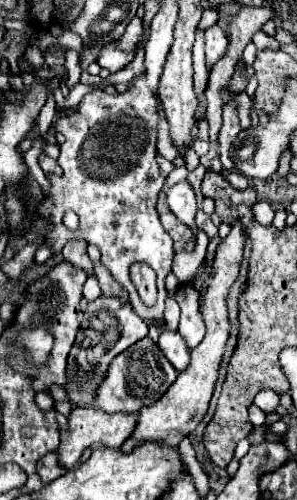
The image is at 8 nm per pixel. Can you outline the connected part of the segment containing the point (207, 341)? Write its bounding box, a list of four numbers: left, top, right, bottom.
[120,222,244,454]

